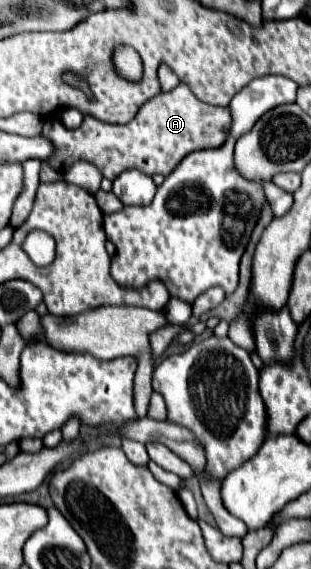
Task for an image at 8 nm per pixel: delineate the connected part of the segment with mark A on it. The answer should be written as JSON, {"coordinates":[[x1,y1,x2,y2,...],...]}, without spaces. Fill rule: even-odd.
{"coordinates":[[180,83,176,89,150,99,138,115,124,125,114,125,86,115,78,129,68,129,56,119,48,119,42,127,44,137,56,143,56,155,46,159,58,171,68,171,76,161,88,161,100,169,100,173,114,181,126,169,140,169,146,175,168,175,188,153,198,149,214,149,226,141,232,125,228,107,208,105]]}

